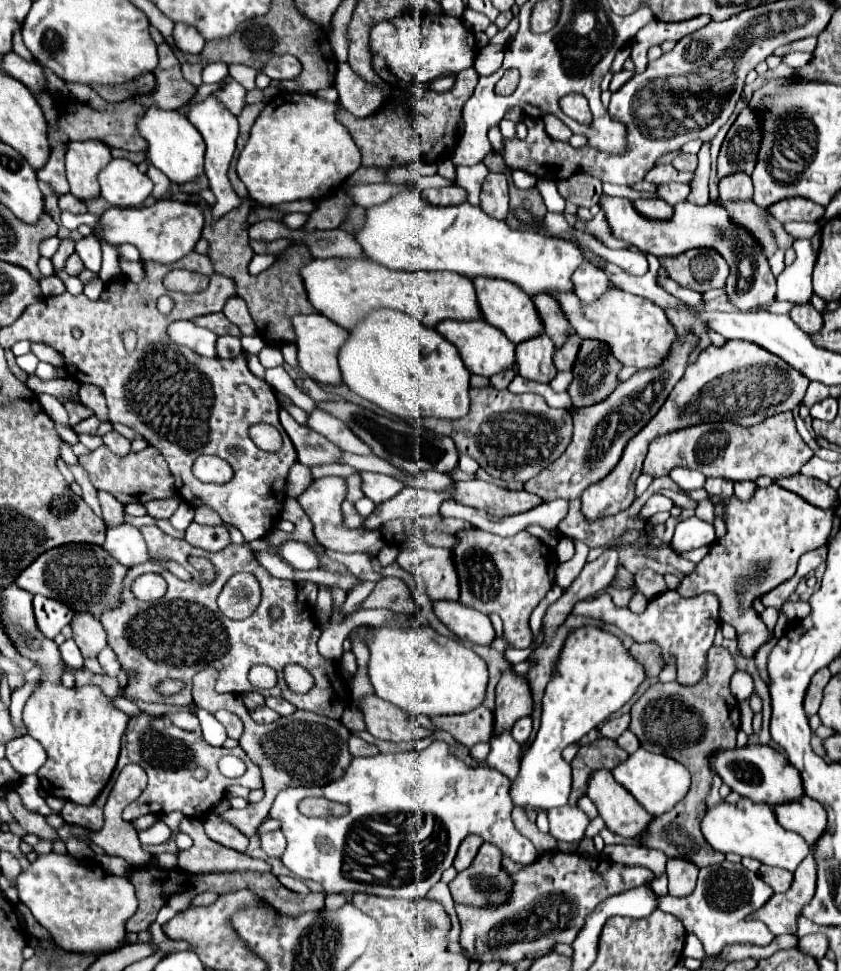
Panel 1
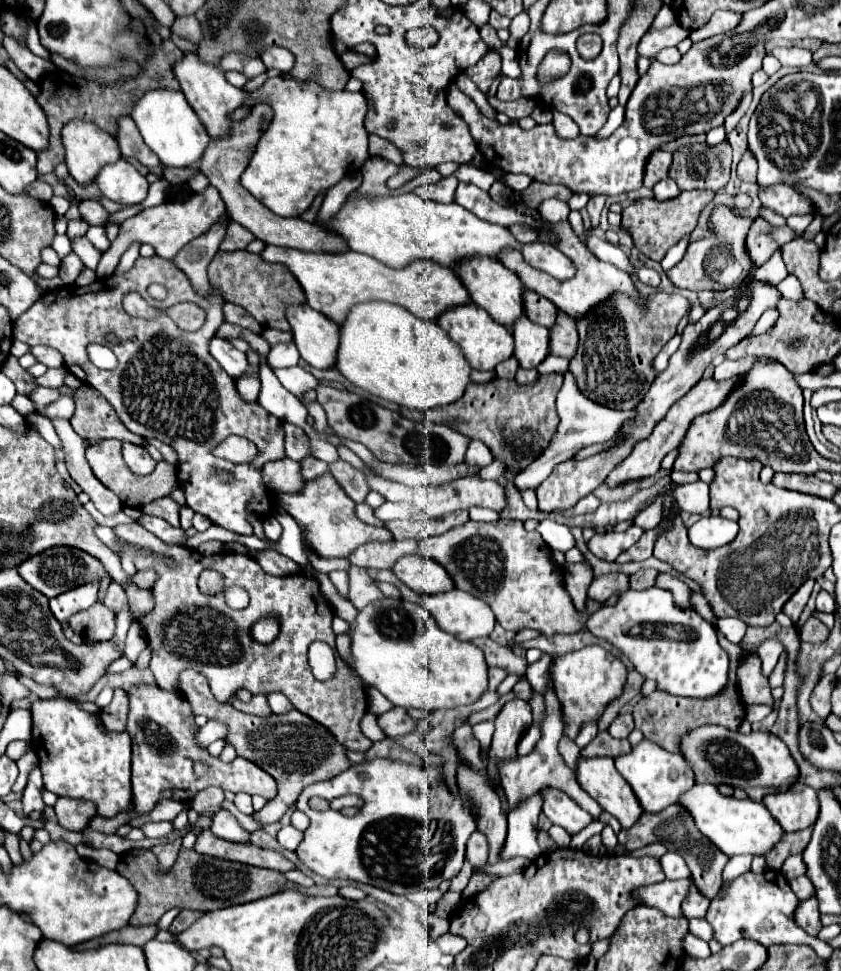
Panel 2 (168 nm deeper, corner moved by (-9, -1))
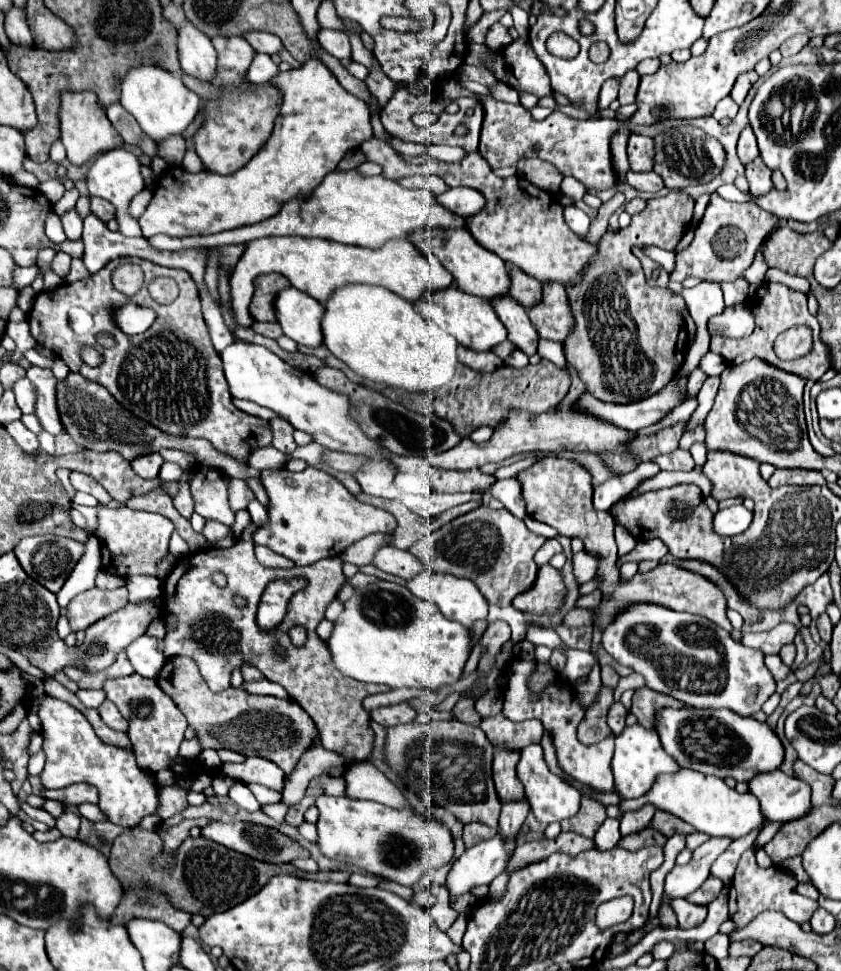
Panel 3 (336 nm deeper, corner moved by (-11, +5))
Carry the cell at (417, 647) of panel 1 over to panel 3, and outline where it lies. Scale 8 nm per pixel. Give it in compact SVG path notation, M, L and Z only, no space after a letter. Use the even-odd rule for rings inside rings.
M379 580L365 588L357 588L343 606L345 610L335 620L335 628L327 640L333 662L341 674L359 682L385 684L389 688L421 688L427 692L439 692L443 686L453 686L461 680L465 662L471 654L471 634L465 626L447 620L435 604L413 596L405 586Z

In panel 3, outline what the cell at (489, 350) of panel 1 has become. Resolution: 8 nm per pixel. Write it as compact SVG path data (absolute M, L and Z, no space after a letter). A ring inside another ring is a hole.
M455 286L439 290L439 292L429 292L427 296L421 298L419 308L427 320L435 322L439 328L443 328L451 336L455 336L457 342L469 350L489 352L493 346L507 340L507 328L501 324L501 320L497 320L497 314L493 312L491 302L465 294Z

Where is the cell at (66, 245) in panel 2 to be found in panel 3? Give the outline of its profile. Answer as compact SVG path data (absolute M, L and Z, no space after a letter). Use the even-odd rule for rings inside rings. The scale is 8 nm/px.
M51 214L51 216L47 218L45 234L47 234L53 242L63 242L63 240L67 238L65 232L63 232L63 228L61 228L61 218L59 218L57 214Z

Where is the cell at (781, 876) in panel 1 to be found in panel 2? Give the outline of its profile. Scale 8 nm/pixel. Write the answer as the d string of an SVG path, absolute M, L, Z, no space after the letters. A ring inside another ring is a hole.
M801 876L801 878L795 878L795 880L791 880L789 884L791 884L791 888L793 888L793 892L795 892L795 896L797 896L799 900L811 898L813 890L811 890L811 884L805 880L805 876Z

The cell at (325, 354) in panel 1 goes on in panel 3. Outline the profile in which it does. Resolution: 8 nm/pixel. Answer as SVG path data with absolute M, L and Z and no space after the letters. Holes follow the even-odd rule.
M291 286L279 292L275 312L283 334L287 334L291 340L307 348L323 346L321 316L325 314L325 306L321 302Z

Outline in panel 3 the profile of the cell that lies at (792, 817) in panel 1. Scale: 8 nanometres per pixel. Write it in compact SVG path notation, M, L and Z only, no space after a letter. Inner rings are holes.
M781 770L759 774L749 782L749 790L759 798L761 812L773 822L787 822L803 818L811 810L811 788L803 780L797 780L793 776L783 774Z

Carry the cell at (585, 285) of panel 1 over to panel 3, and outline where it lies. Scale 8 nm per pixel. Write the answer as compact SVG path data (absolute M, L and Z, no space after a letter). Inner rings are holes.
M564 177L561 185L560 185L561 192L570 197L574 203L583 199L583 196L586 193L586 188L573 177Z

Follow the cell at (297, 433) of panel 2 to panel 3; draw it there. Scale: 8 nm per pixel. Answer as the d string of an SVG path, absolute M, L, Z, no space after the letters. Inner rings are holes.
M275 418L269 424L273 430L273 446L285 454L291 454L297 448L297 444L293 440L295 428L291 424L287 424L287 420L281 420L281 418Z

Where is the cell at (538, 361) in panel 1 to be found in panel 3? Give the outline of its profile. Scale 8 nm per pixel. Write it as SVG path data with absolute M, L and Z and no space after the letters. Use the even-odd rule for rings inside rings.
M503 296L499 300L493 300L491 304L493 304L499 320L505 324L505 328L509 332L507 340L511 340L527 356L533 356L537 352L539 336L527 316L527 310L523 306L519 306L511 296Z

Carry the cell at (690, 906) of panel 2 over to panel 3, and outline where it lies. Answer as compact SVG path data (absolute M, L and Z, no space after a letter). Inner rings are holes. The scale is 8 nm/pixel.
M677 898L671 902L673 910L677 912L677 920L679 920L679 928L693 928L697 924L701 924L707 916L707 906L699 906L699 904L691 904L685 898Z

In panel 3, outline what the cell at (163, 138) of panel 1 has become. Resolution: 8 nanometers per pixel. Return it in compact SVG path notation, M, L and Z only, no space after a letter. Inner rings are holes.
M139 66L129 70L121 82L121 106L133 114L153 142L163 142L169 136L183 136L201 108L201 98L191 92L179 76L159 66Z

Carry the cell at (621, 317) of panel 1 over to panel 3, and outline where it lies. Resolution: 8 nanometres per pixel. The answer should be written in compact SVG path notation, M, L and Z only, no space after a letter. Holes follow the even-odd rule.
M377 138L363 142L361 150L367 156L367 160L379 164L383 168L383 176L391 180L401 180L412 175L435 175L443 178L453 188L455 186L477 188L485 196L487 206L469 218L469 232L483 248L495 252L499 258L517 266L519 270L533 276L541 284L547 282L559 282L563 286L575 284L577 280L581 280L581 272L585 272L585 268L597 254L597 244L589 244L585 238L577 236L565 224L563 218L565 206L557 202L559 198L555 194L543 192L541 188L529 184L529 180L517 174L511 178L497 178L479 152L467 154L459 164L439 162L423 156L419 165L414 165L403 162L389 144Z

